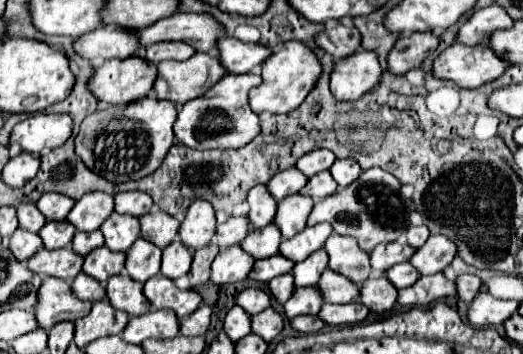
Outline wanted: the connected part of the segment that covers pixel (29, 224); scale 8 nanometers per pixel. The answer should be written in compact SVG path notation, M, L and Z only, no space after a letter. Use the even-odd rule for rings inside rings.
M32 202L16 206L16 212L18 212L18 222L20 222L20 228L24 228L24 230L30 230L30 232L40 232L40 230L42 230L42 226L46 224L44 214L40 214L38 206L36 206L36 204L32 204Z

